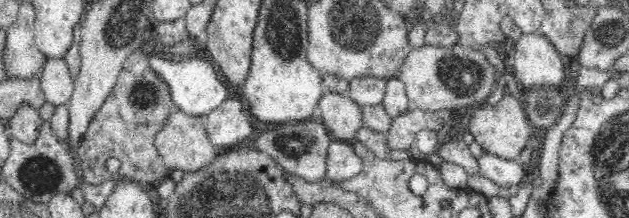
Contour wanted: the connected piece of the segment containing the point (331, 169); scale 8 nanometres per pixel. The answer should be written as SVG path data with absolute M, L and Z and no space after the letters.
M333 140L326 151L326 179L331 182L347 181L363 169L361 159L346 141Z

